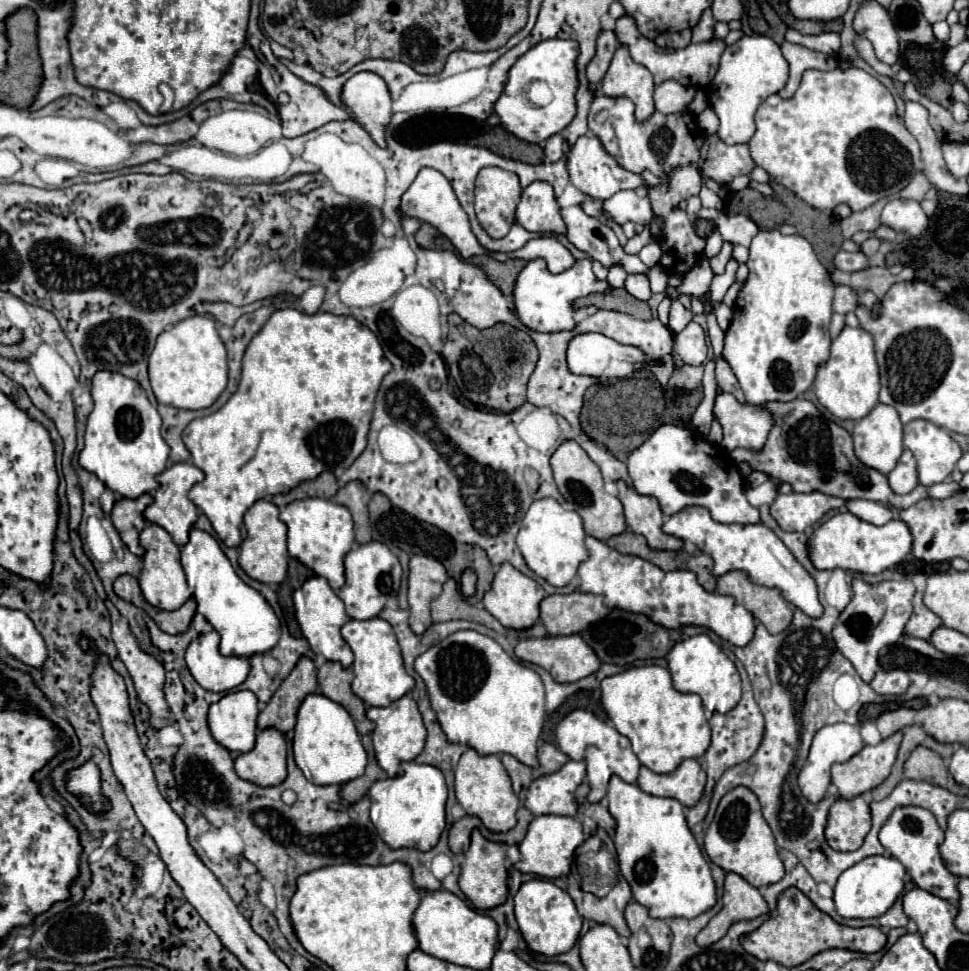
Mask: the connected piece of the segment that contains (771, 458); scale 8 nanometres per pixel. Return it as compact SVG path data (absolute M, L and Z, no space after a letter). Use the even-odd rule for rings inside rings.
M794 399L788 403L772 401L762 405L772 413L774 425L768 433L768 441L760 451L752 449L734 449L730 457L736 463L748 463L756 471L764 471L778 481L790 483L796 493L814 493L820 491L824 495L842 497L842 499L868 499L876 503L890 503L898 511L906 509L920 499L928 497L928 487L918 485L908 495L894 495L888 487L886 475L862 465L852 449L852 435L836 425L834 421L828 421L812 401L806 399Z

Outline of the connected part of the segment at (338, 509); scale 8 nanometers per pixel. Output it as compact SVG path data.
M310 497L302 501L292 501L282 509L280 519L288 527L288 553L296 557L300 563L310 567L316 575L328 579L330 587L338 591L344 585L344 557L352 549L354 529L352 515L344 505L334 501Z

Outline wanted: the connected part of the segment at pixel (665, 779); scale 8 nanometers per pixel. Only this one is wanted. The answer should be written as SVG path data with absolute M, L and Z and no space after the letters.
M696 759L682 761L680 767L668 775L658 775L646 767L640 767L638 785L648 795L672 797L672 799L678 799L682 805L692 807L700 801L704 793L706 773Z

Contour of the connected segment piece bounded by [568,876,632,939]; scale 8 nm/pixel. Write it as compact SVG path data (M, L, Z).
M623 876L619 877L616 889L612 889L612 893L608 893L608 897L592 897L592 893L584 893L576 885L576 881L568 883L568 893L574 899L578 913L584 919L612 925L616 929L616 933L620 933L620 937L626 937L626 939L630 937L630 929L624 921L624 909L632 899L632 891Z

